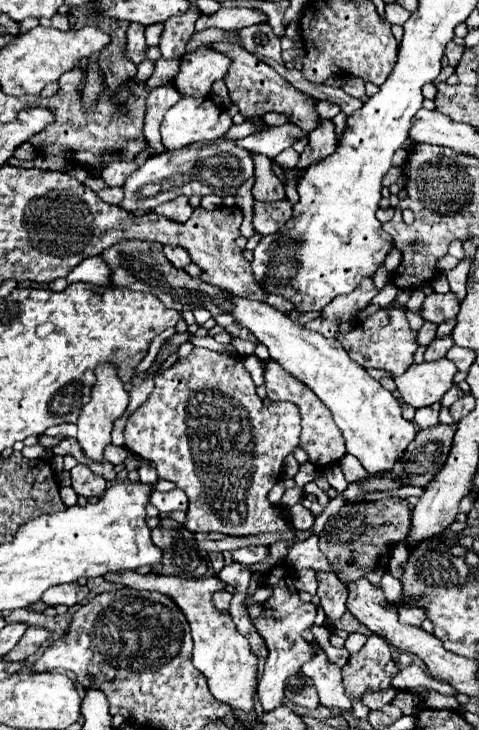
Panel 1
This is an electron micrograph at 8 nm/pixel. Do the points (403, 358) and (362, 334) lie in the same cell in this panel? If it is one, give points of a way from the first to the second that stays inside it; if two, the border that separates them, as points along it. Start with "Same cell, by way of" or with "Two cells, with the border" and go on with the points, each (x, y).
Same cell, by way of (376, 346)

